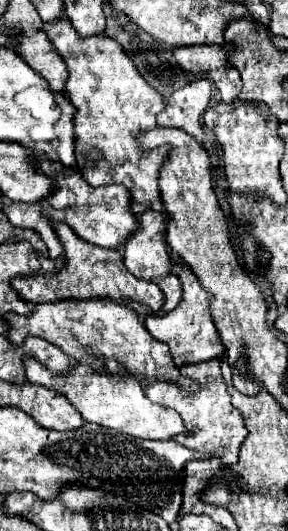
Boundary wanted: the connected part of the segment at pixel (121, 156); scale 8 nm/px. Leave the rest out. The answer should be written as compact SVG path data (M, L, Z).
M65 16L61 22L45 22L45 32L69 68L67 94L77 110L73 122L79 172L91 186L123 184L131 192L131 210L137 216L147 210L163 212L157 180L171 148L141 150L137 144L141 132L157 126L155 116L165 108L163 96L143 80L115 40L105 36L81 38Z

